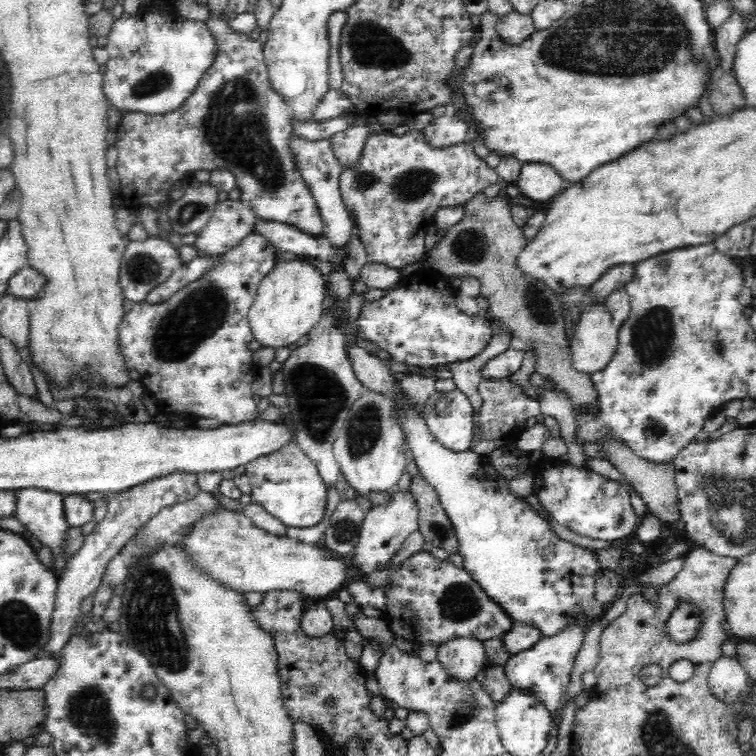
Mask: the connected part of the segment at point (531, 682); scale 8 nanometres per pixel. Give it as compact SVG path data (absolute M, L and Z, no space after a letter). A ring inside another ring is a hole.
M578 616L569 628L554 635L543 636L532 648L510 655L503 666L507 681L518 689L528 689L546 704L552 716L556 716L554 712L562 708L562 700L566 696L566 686L570 684L573 664L587 630L587 619Z

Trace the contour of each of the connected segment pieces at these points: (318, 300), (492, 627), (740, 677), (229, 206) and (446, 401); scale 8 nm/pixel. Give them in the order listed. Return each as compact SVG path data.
M281 261L260 280L248 322L262 349L292 348L306 338L324 312L327 279L310 261Z
M418 551L406 557L400 566L393 570L388 580L383 584L386 595L386 606L383 619L389 625L395 638L409 640L411 645L420 646L424 642L432 642L440 646L442 642L454 638L475 638L476 640L490 640L502 637L511 630L514 622L509 614L489 596L484 594L481 586L463 568L458 568L448 559L437 559L431 552Z
M720 656L710 668L708 686L714 696L728 705L740 698L742 690L748 686L748 679L749 676L736 657Z
M226 199L218 202L215 206L212 218L196 234L194 234L194 248L197 256L226 254L231 248L241 243L241 240L253 232L253 225L258 218L256 213L240 199Z
M459 389L432 394L426 400L421 416L432 436L452 452L464 452L470 448L473 408Z

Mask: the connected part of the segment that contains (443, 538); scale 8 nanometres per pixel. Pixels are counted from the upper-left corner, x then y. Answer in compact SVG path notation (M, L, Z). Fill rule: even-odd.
M423 477L411 478L410 493L419 508L419 531L425 542L430 542L434 547L444 549L447 556L457 553L458 537L454 532L453 524L446 516L440 504L438 495Z

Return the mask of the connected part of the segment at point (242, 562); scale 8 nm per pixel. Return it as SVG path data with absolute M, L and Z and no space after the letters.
M218 507L215 511L199 518L191 529L181 538L186 543L190 555L198 565L208 569L214 579L224 585L239 589L240 592L294 591L302 596L320 596L322 600L330 598L332 592L340 590L340 584L346 580L346 564L339 553L320 550L304 541L290 540L287 536L274 536L258 528L244 513Z

